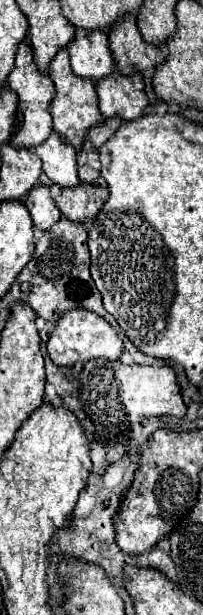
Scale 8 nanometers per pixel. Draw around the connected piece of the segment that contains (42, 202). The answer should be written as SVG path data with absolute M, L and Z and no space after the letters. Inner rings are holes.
M36 186L36 190L32 190L32 194L28 194L28 198L24 198L24 206L28 208L34 228L38 232L50 230L60 220L60 210L56 208L56 204L50 196L50 188L46 188L46 186Z

